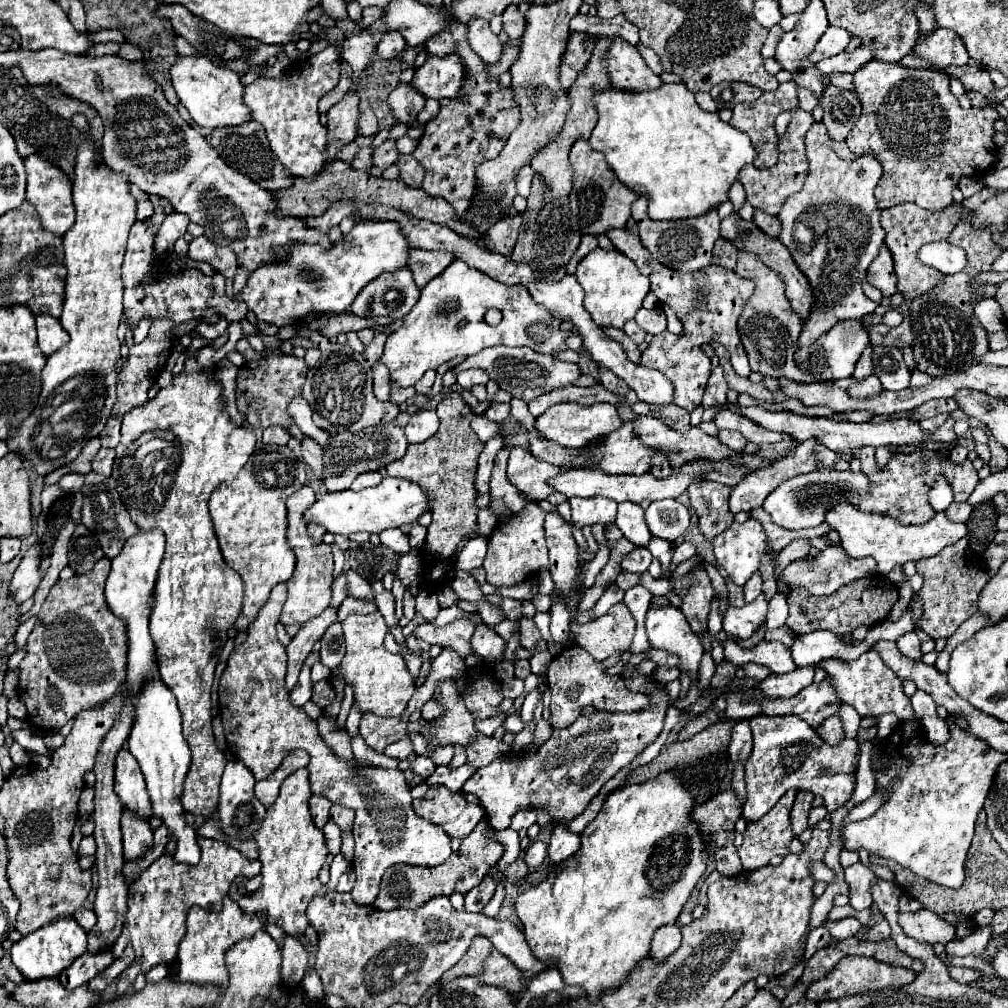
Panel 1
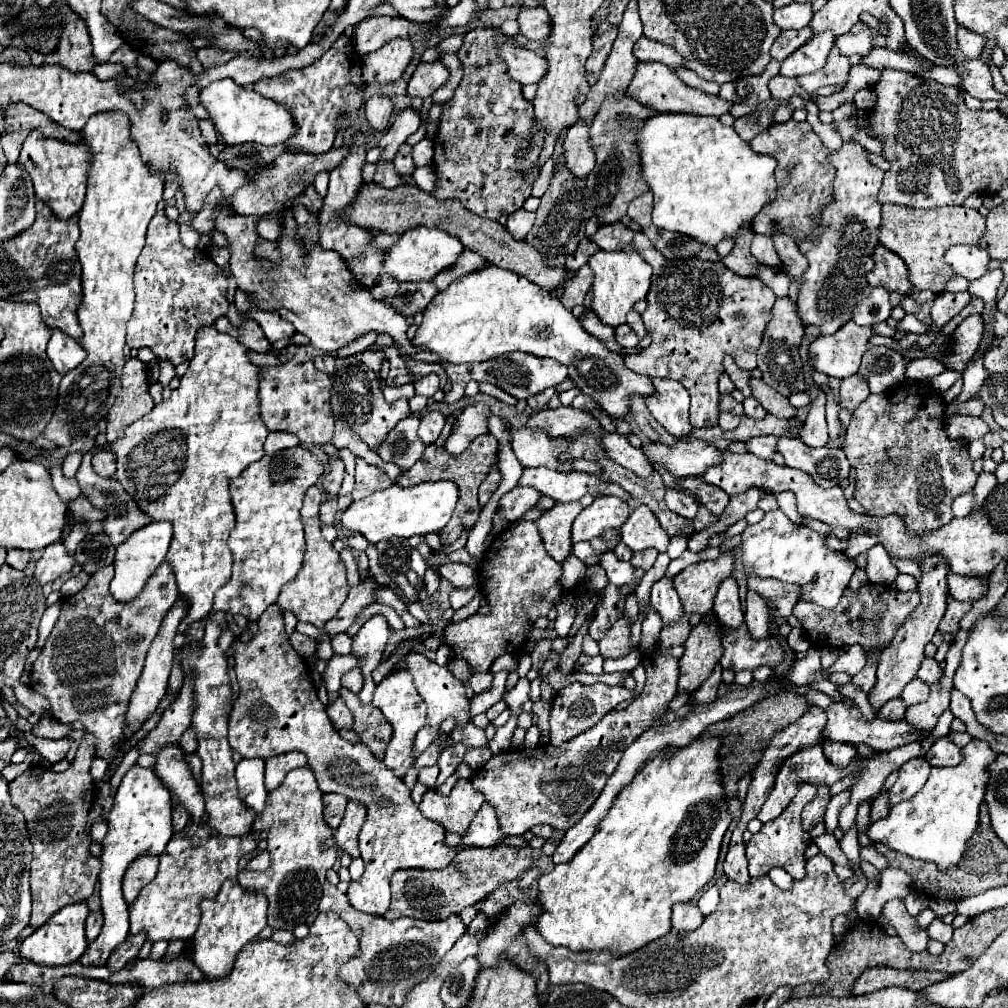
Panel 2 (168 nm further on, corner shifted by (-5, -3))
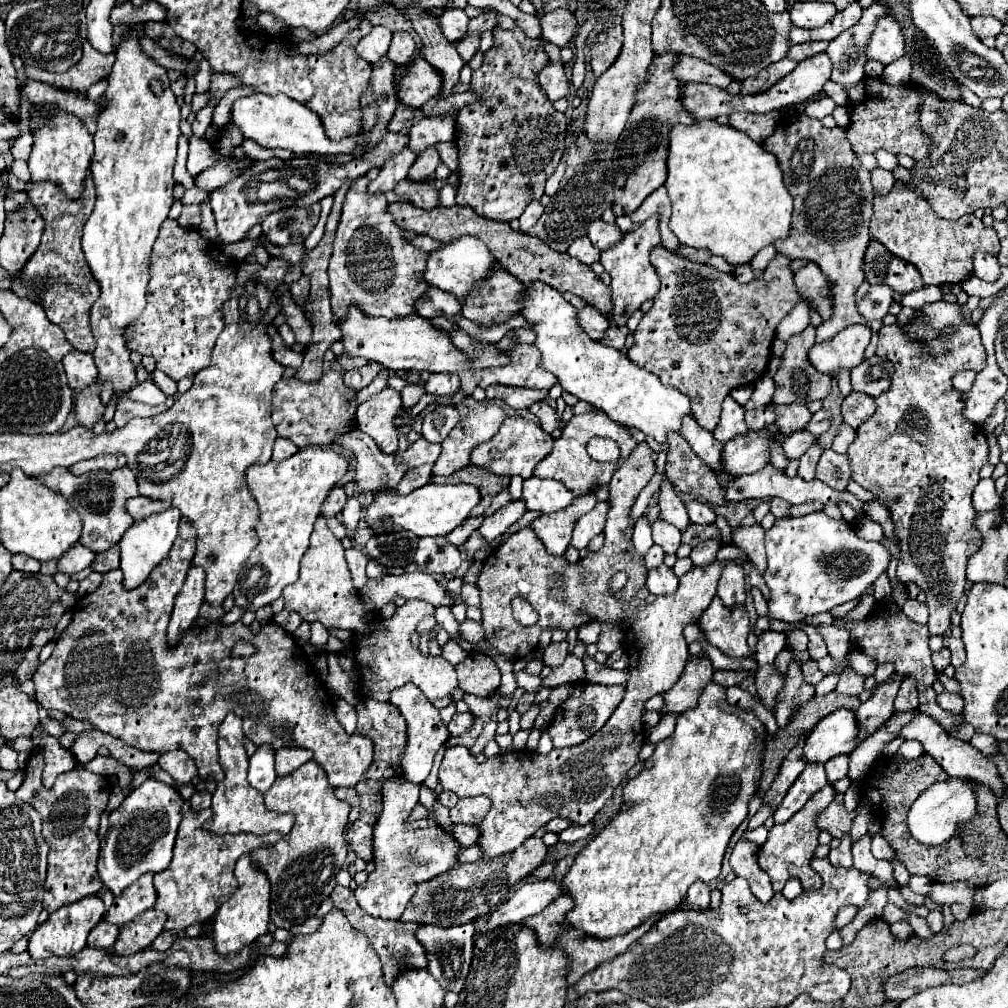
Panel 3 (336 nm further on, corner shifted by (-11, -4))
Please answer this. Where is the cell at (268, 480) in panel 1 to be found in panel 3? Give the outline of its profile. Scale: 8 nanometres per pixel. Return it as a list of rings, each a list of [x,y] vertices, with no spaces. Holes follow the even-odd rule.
[[[307,446],[283,462],[271,460],[269,464],[251,466],[247,470],[249,490],[259,504],[261,520],[257,524],[259,544],[251,552],[233,590],[237,606],[255,612],[277,600],[283,588],[299,578],[299,560],[309,546],[309,536],[321,512],[321,504],[347,470],[349,460],[345,456],[335,450],[323,450],[321,446]]]

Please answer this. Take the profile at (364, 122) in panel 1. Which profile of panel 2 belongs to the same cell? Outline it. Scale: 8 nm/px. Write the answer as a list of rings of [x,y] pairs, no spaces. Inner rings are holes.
[[[373,95],[365,103],[365,113],[367,113],[369,125],[375,131],[385,131],[389,127],[389,119],[391,119],[391,113],[393,113],[393,103],[387,97]]]

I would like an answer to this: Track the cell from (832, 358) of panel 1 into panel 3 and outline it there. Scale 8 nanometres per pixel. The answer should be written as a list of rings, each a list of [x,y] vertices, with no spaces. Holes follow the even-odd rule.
[[[863,324],[843,328],[831,340],[815,344],[809,350],[809,362],[825,374],[835,374],[837,368],[855,368],[863,362],[863,352],[871,340],[871,330]]]

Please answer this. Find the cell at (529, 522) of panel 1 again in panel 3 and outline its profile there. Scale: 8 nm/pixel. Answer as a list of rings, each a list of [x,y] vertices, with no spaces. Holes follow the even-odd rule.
[[[641,442],[627,460],[617,460],[619,470],[613,474],[609,484],[609,512],[605,522],[605,544],[581,558],[575,566],[565,562],[565,558],[551,556],[543,542],[531,528],[515,532],[505,544],[491,552],[483,562],[477,588],[481,596],[483,628],[487,640],[501,650],[507,658],[527,656],[537,648],[539,634],[543,630],[571,630],[587,622],[601,622],[621,628],[625,634],[625,648],[629,654],[629,678],[625,684],[625,698],[607,720],[607,724],[595,732],[587,742],[573,748],[553,748],[549,754],[537,754],[531,750],[509,752],[495,758],[487,758],[479,764],[471,752],[463,746],[449,748],[443,756],[439,768],[439,782],[443,790],[455,792],[459,798],[483,794],[491,800],[491,808],[485,818],[477,824],[481,830],[481,840],[477,846],[483,850],[483,858],[495,858],[505,852],[519,848],[537,828],[545,826],[549,820],[561,816],[571,822],[587,824],[611,798],[613,790],[625,780],[631,766],[637,764],[637,754],[645,742],[645,728],[641,722],[645,702],[669,690],[681,676],[689,650],[683,638],[683,628],[697,622],[701,612],[709,606],[715,596],[717,582],[721,576],[721,562],[713,562],[705,568],[693,568],[679,578],[679,588],[675,594],[661,596],[653,604],[641,602],[637,614],[627,610],[627,602],[641,592],[641,582],[645,580],[643,556],[635,554],[633,548],[633,526],[631,506],[635,504],[639,492],[649,484],[655,474],[655,462],[651,458],[653,450]],[[615,572],[627,572],[629,580],[621,600],[615,600],[607,584]],[[511,600],[527,600],[539,614],[537,624],[521,626],[511,614]]]

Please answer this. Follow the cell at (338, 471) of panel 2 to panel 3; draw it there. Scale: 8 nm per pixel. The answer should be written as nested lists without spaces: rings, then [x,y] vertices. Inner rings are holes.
[[[335,488],[335,490],[331,490],[329,496],[325,498],[325,502],[323,502],[323,506],[321,506],[321,514],[323,514],[325,518],[333,518],[333,516],[337,516],[337,514],[343,510],[345,502],[347,502],[345,490]]]

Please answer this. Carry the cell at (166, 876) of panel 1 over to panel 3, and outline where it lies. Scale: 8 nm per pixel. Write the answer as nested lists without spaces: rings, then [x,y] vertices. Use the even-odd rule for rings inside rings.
[[[185,802],[181,808],[181,824],[175,840],[175,850],[173,850],[173,860],[167,870],[155,874],[155,890],[157,890],[157,902],[155,910],[167,912],[167,922],[165,930],[171,932],[181,932],[193,922],[207,922],[213,918],[217,912],[217,906],[233,894],[237,888],[237,880],[233,876],[235,862],[239,860],[241,854],[250,853],[257,848],[271,846],[282,838],[279,832],[269,832],[262,836],[257,834],[242,832],[239,834],[213,834],[203,828],[203,824],[211,818],[211,810],[201,810],[193,812],[191,804]]]

